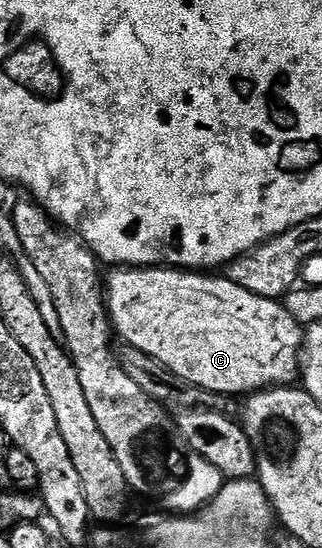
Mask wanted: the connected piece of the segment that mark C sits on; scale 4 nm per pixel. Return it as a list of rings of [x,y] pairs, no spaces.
[[[118,267],[109,270],[106,275],[106,302],[108,317],[112,321],[113,332],[124,338],[123,342],[134,349],[142,349],[142,353],[150,353],[162,365],[170,369],[170,373],[178,373],[182,381],[190,385],[198,385],[202,389],[212,391],[216,395],[247,397],[258,391],[266,391],[270,387],[286,387],[295,384],[298,379],[298,348],[302,343],[302,324],[294,321],[281,302],[266,297],[258,297],[250,293],[250,289],[242,289],[234,285],[226,277],[215,279],[212,273],[197,273],[187,269],[169,269],[167,267]]]

